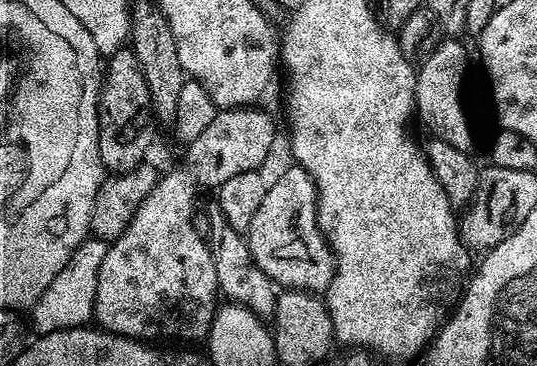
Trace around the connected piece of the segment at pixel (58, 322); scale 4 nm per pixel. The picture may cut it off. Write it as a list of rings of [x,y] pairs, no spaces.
[[[94,237],[86,238],[86,241],[76,249],[63,270],[48,284],[47,290],[41,293],[31,307],[36,334],[81,327],[92,318],[99,267],[107,249],[106,242]]]

